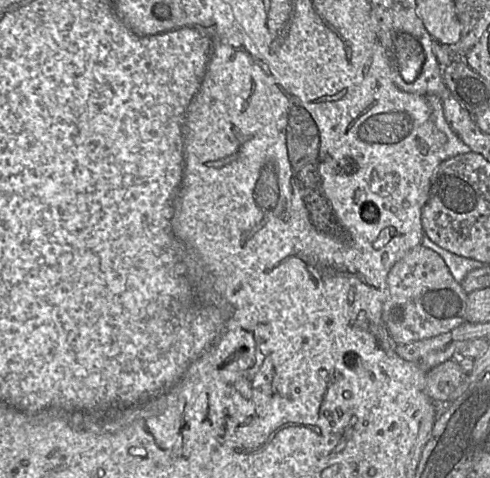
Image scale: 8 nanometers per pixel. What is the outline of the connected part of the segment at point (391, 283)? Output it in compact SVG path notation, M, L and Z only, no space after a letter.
M419 244L390 269L382 319L396 344L411 343L448 332L466 322L467 293L452 276L443 258Z

